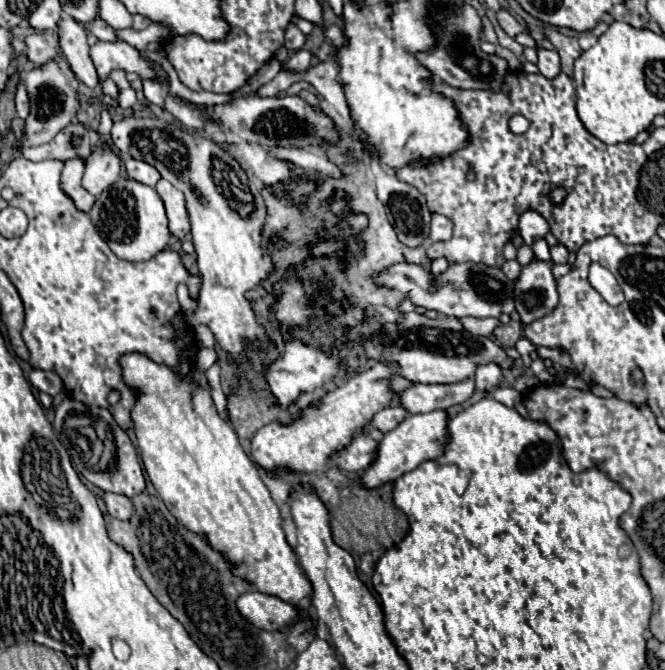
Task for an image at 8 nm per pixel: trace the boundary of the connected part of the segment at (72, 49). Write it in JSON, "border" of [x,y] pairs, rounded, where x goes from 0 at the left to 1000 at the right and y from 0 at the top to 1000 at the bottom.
{"border":[[[96,27],[87,36],[87,60],[90,72],[111,104],[114,116],[132,128],[144,131],[150,125],[150,116],[144,113],[144,99],[138,96],[138,87],[132,84],[132,63],[129,63],[129,45],[123,36],[117,36],[108,27]]]}

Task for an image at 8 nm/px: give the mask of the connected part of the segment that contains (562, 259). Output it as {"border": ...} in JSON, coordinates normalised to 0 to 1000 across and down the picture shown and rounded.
{"border":[[[838,364],[827,370],[827,379],[833,394],[848,394],[854,388],[856,376],[845,364]]]}

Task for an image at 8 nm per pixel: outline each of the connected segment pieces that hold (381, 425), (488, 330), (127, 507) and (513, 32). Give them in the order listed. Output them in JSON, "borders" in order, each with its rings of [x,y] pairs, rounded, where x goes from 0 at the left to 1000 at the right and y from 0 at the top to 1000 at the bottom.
{"borders":[[[[580,606],[571,615],[565,615],[559,621],[559,627],[553,630],[559,639],[568,639],[571,645],[583,645],[589,642],[598,630],[605,630],[614,621],[614,615],[605,606]]],[[[698,475],[692,484],[713,501],[737,501],[749,490],[746,475]]],[[[156,737],[156,749],[159,749],[159,758],[162,758],[162,767],[177,773],[177,776],[198,776],[198,746],[189,743],[189,740],[180,740],[180,737]]],[[[753,13],[744,19],[746,27],[755,43],[768,55],[774,55],[782,48],[786,48],[786,40],[779,31],[761,15]]]]}

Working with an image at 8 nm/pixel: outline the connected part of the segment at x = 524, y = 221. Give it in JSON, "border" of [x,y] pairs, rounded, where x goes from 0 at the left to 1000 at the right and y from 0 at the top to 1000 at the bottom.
{"border":[[[797,310],[797,313],[788,313],[788,316],[782,319],[779,346],[782,346],[782,352],[788,355],[788,361],[791,361],[794,367],[800,367],[803,358],[818,355],[824,343],[827,343],[827,340],[824,340],[824,331],[818,328],[818,322],[812,322],[812,316],[806,316],[806,313]]]}

